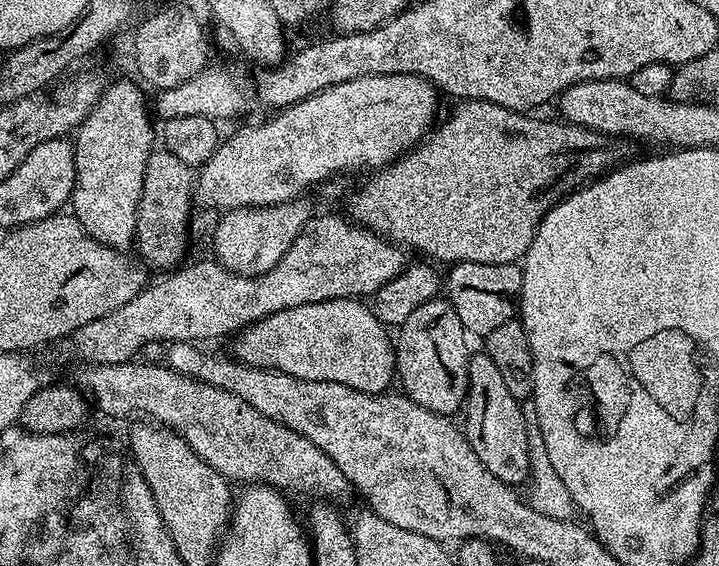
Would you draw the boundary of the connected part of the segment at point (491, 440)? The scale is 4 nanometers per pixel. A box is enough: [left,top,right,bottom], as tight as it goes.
[462,351,529,486]

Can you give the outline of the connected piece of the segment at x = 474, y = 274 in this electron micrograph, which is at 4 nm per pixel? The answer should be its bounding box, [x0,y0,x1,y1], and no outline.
[446,260,524,338]

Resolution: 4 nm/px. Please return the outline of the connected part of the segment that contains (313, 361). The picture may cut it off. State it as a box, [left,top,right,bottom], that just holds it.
[231,296,396,393]

